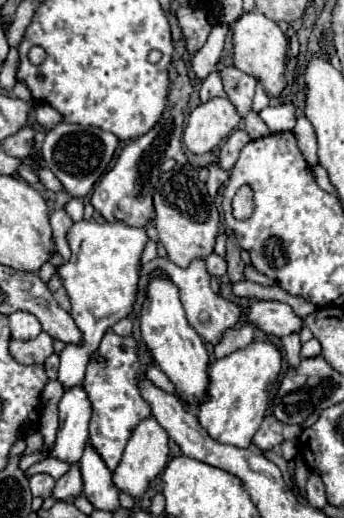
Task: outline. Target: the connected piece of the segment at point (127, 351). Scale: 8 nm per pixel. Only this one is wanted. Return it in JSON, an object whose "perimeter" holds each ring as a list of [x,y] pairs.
{"perimeter":[[[113,331],[103,337],[99,345],[99,353],[103,355],[103,363],[89,361],[85,379],[83,379],[83,389],[87,391],[91,405],[93,405],[93,417],[89,425],[89,443],[99,451],[103,461],[111,471],[117,469],[125,445],[135,431],[135,427],[151,415],[149,405],[141,399],[137,381],[143,379],[143,369],[147,367],[147,357],[137,353],[137,343],[133,337],[119,337]]]}

